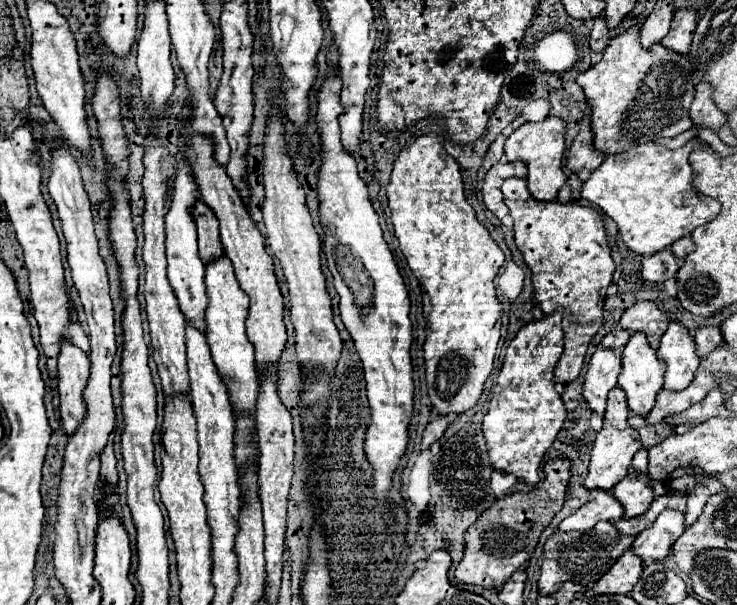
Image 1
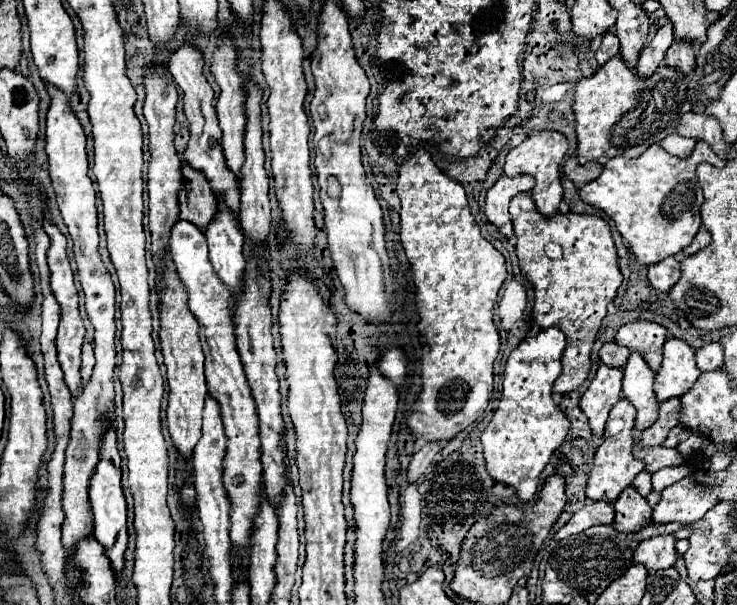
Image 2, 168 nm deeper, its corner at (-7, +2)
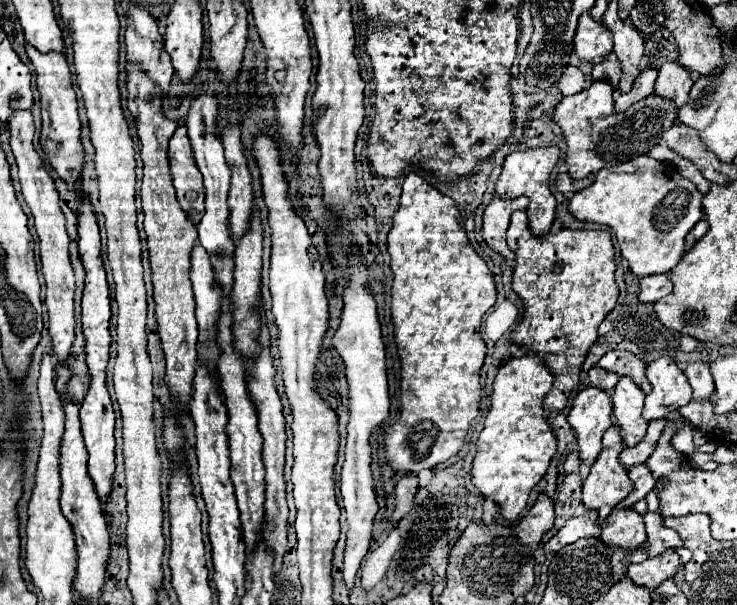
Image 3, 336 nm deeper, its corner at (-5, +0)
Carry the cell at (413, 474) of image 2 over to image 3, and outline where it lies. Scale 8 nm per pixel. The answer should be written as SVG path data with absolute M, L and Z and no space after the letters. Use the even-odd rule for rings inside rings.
M400 476L398 484L396 484L396 492L394 492L394 496L396 496L396 508L388 516L390 524L400 522L410 512L416 492L418 492L418 478L416 476Z

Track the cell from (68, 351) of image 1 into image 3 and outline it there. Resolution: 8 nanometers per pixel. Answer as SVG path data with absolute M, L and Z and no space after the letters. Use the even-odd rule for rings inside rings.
M16 110L8 118L10 128L10 146L18 164L18 176L22 186L22 196L32 210L34 228L40 238L40 258L42 258L42 274L46 280L46 308L48 308L48 330L52 336L52 346L58 362L68 362L70 348L74 342L74 270L68 258L68 234L66 234L66 220L60 210L60 198L54 186L52 176L46 172L42 158L36 154L32 146L34 136L34 120L30 110Z

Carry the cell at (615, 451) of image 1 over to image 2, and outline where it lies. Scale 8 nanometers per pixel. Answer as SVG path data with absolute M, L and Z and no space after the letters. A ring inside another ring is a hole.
M620 398L614 408L610 410L608 422L606 422L606 430L604 430L604 442L598 446L596 456L594 456L594 464L592 464L592 472L588 476L588 488L586 488L586 496L592 500L608 500L614 502L618 498L618 494L632 484L632 480L636 478L636 474L644 468L644 462L634 458L632 454L632 432L634 432L634 406L630 402L626 402L626 398Z

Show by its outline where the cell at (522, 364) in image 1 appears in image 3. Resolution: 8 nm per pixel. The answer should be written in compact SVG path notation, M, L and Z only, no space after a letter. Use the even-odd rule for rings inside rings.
M532 352L524 354L522 358L508 360L498 370L496 380L494 380L494 388L492 388L492 396L490 396L490 410L486 414L484 430L480 432L480 438L478 438L478 452L472 462L472 482L484 498L490 498L500 506L502 518L508 522L514 522L518 518L518 514L522 512L522 508L528 502L528 494L542 480L542 476L546 474L550 460L556 452L556 436L552 434L550 424L542 416L542 412L544 412L542 402L544 402L544 396L548 394L548 390L552 388L552 382L554 382L552 372L544 366L540 356L536 356Z

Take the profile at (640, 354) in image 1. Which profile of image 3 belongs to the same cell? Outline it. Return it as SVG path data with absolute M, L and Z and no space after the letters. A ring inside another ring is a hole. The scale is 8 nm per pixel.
M622 376L612 396L612 422L620 428L624 446L636 446L646 434L648 422L642 420L642 406L644 392Z

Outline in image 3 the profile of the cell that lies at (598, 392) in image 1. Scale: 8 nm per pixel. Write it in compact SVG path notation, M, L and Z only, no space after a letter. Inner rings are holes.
M584 388L572 402L568 422L578 440L578 454L584 466L592 466L602 450L602 436L612 426L610 394L598 388Z

